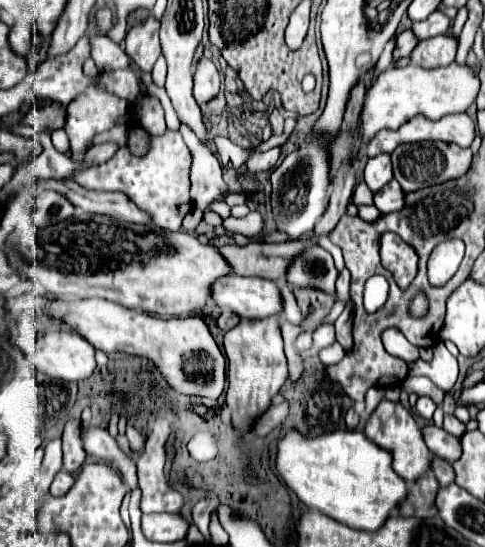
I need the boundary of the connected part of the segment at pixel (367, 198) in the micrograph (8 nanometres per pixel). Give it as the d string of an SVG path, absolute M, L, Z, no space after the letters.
M362 181L354 189L354 193L352 195L352 202L359 205L372 205L373 204L373 192L370 192L367 184Z

